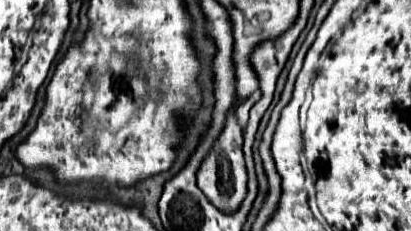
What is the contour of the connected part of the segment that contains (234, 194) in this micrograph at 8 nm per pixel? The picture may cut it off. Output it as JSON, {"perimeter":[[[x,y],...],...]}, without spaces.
{"perimeter":[[[233,113],[229,115],[227,125],[225,125],[219,141],[215,143],[211,155],[205,157],[201,169],[197,171],[197,185],[219,211],[231,215],[233,211],[237,211],[237,207],[241,207],[241,203],[247,195],[247,169],[245,169],[245,159],[243,159],[241,129],[239,129],[239,123]]]}

